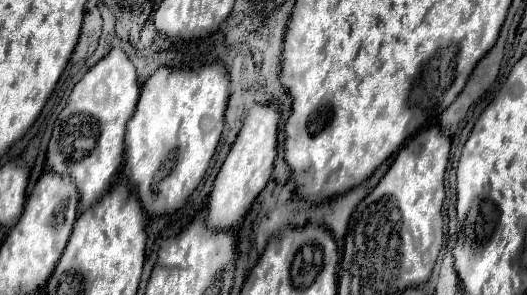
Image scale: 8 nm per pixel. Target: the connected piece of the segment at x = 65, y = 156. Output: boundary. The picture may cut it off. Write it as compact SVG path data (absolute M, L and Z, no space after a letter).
M111 49L73 87L65 109L59 113L53 137L47 147L47 167L69 177L81 197L81 205L91 207L109 189L115 171L123 161L125 125L139 101L139 81L133 61L123 49Z

